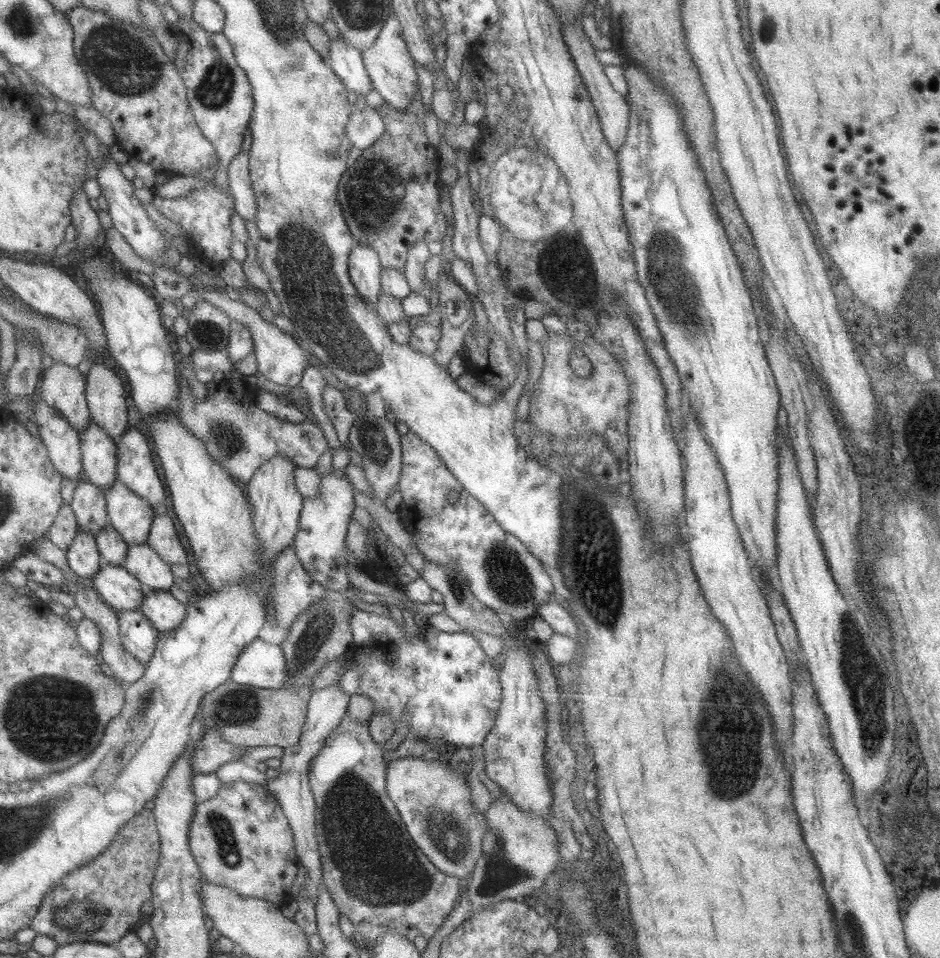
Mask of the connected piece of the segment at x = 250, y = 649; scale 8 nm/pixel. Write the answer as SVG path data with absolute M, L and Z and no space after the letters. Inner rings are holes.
M257 637L242 650L230 680L268 689L285 687L288 670L282 645L269 644Z

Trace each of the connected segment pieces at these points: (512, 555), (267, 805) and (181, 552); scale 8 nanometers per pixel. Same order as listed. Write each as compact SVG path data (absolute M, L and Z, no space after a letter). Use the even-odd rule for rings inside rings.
M409 430L402 436L402 445L404 465L399 487L403 502L399 517L403 525L413 528L413 541L424 555L425 561L455 566L469 579L475 596L485 606L492 608L506 619L513 616L510 619L512 622L529 624L538 616L538 608L542 604L554 600L553 580L547 574L545 565L527 548L526 544L501 527L495 515L491 514L491 511L487 510L487 507L459 482L432 444L424 441L416 432ZM452 492L458 492L460 496L460 499L454 503L450 500Z
M244 781L223 783L213 798L199 802L190 835L192 854L207 881L279 906L292 897L301 869L295 838L279 800L265 785Z
M161 514L155 518L155 522L150 530L148 543L173 565L187 565L187 550L183 548L183 542L179 540L175 522L171 516Z

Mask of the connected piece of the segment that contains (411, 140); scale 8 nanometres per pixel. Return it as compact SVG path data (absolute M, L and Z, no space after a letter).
M417 93L416 99L407 110L397 110L389 103L383 103L379 112L386 124L385 134L369 148L362 151L357 160L343 175L338 197L342 203L347 225L361 245L374 247L383 260L383 269L395 269L405 273L410 249L415 244L425 242L442 242L447 234L447 216L442 211L441 193L443 189L442 167L439 153L426 133L426 106L422 94Z

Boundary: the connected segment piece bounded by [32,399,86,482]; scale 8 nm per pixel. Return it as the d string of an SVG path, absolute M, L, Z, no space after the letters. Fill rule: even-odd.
M43 399L34 403L32 419L37 422L40 436L50 450L50 458L64 478L77 482L85 478L80 432L56 408L49 406Z

